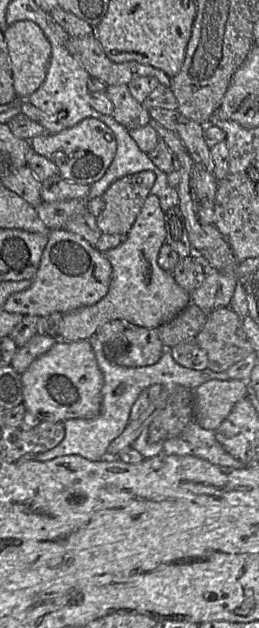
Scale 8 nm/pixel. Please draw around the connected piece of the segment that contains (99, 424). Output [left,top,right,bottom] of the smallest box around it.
[35,336,231,462]

